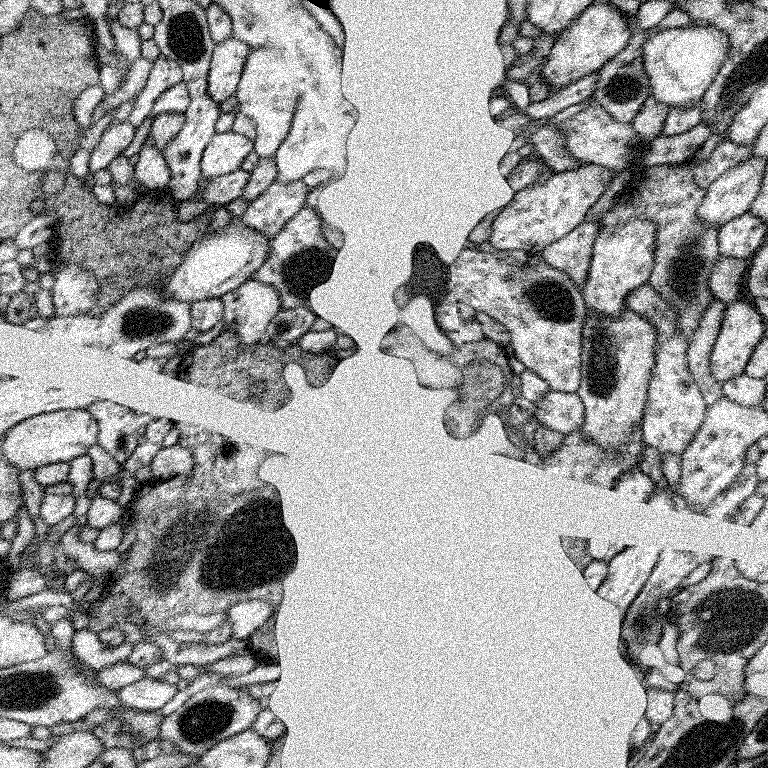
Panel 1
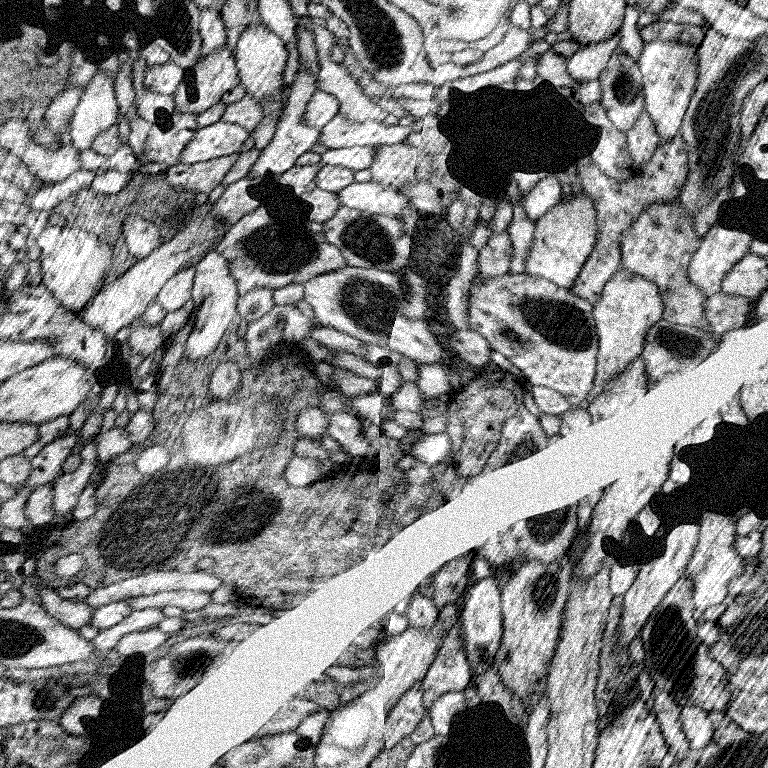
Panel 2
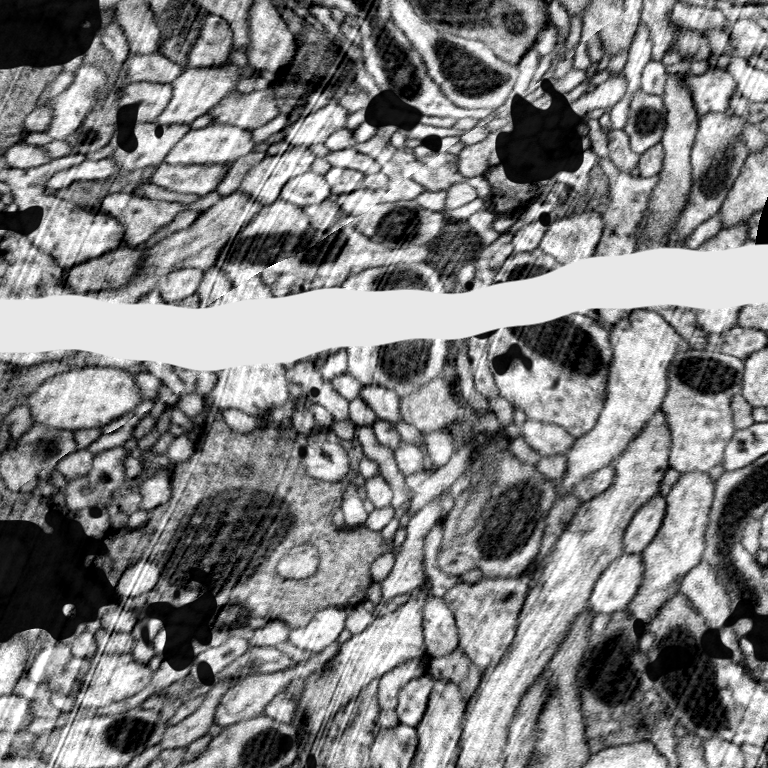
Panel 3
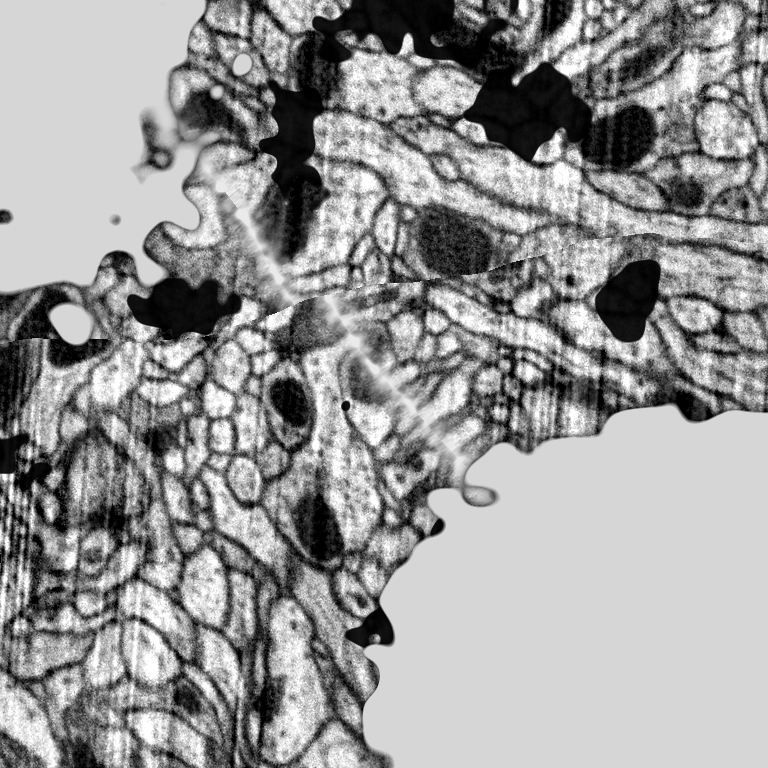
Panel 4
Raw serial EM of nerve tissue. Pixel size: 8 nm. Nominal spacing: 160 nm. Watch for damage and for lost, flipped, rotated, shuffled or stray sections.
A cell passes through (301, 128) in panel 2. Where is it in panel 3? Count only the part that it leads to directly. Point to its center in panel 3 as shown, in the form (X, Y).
(265, 182)

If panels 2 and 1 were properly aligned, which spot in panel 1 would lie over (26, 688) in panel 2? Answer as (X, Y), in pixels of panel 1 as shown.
(57, 743)

